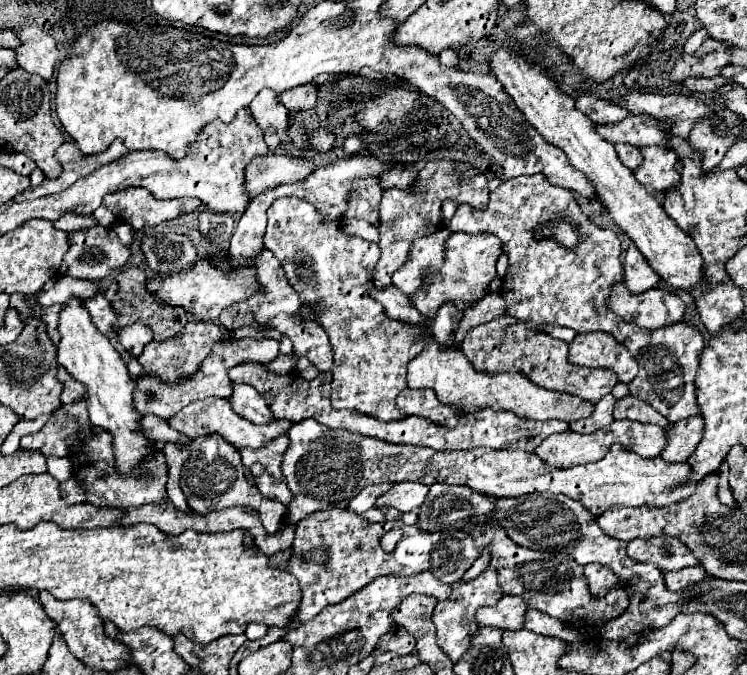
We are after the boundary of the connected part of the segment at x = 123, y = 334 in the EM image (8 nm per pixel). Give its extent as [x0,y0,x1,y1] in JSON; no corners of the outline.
[117,323,153,357]

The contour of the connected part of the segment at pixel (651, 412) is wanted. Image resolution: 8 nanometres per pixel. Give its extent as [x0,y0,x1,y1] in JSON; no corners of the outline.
[613,395,669,427]

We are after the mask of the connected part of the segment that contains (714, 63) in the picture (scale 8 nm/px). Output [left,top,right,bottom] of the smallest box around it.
[671,39,731,83]

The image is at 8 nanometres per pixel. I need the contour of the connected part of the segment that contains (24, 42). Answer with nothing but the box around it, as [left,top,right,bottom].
[15,25,59,81]

